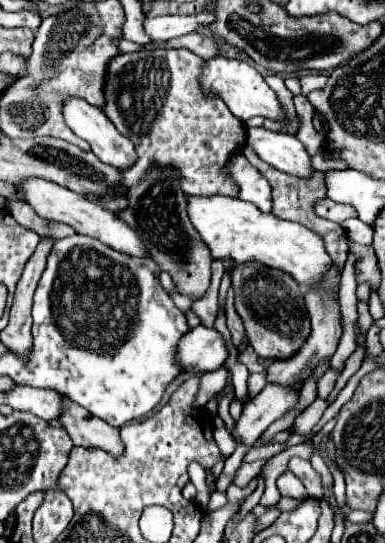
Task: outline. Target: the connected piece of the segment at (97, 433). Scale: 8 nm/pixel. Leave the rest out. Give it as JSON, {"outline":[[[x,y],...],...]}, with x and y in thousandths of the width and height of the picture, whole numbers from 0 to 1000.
{"outline":[[[177,737],[177,759],[151,773],[166,792],[177,792],[197,821],[249,821],[270,825],[291,840],[317,836],[322,818],[306,807],[306,792],[270,773],[239,766],[223,751],[208,751],[197,740]]]}

